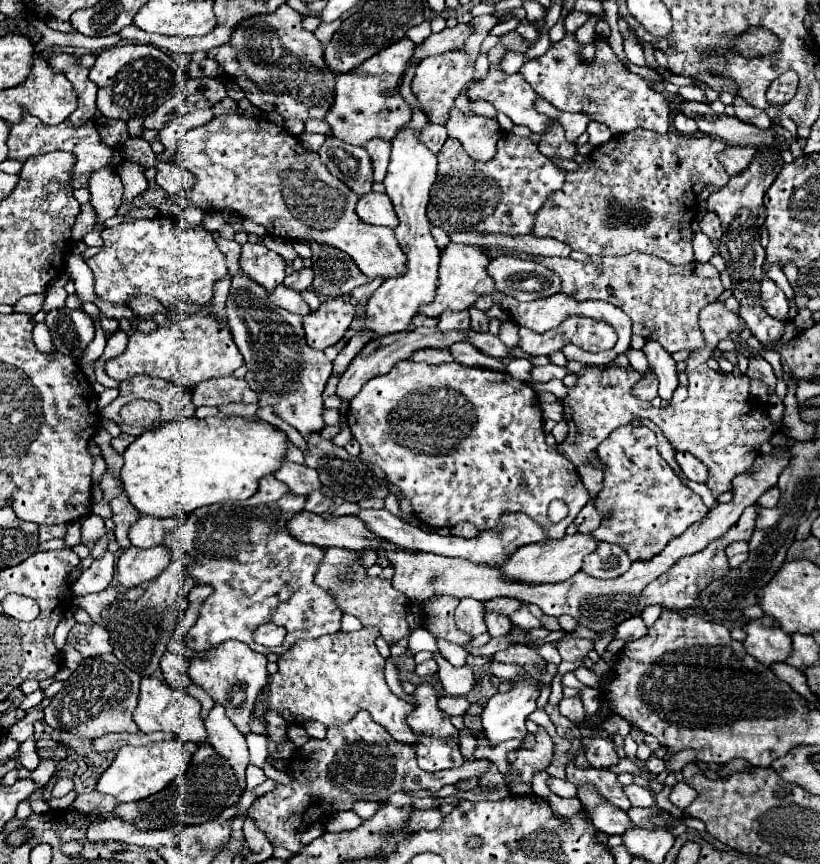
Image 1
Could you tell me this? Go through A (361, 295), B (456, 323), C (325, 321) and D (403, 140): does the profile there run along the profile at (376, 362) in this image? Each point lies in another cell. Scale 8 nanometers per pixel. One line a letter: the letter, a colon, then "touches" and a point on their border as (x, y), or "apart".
A: apart
B: touches (449, 331)
C: apart
D: touches (390, 333)

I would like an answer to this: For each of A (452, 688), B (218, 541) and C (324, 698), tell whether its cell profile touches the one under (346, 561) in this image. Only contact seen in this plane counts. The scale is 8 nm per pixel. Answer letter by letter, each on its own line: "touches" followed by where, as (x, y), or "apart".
A: apart
B: touches (324, 587)
C: touches (375, 627)

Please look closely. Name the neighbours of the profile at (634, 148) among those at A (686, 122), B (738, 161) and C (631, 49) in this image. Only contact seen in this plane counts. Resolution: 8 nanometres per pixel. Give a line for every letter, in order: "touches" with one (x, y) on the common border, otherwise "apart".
A: touches (683, 134)
B: touches (720, 163)
C: apart

